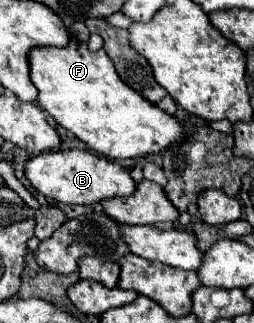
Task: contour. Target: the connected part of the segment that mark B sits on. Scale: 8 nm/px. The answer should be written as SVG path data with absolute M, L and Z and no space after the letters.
M88 150L42 152L26 162L26 178L40 194L62 204L94 204L116 196L130 196L136 192L136 182L126 168Z

